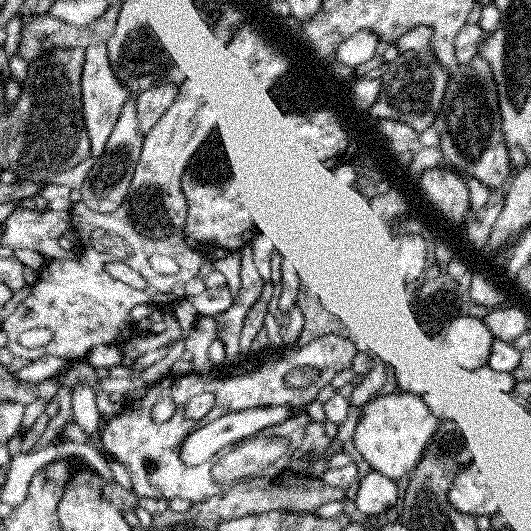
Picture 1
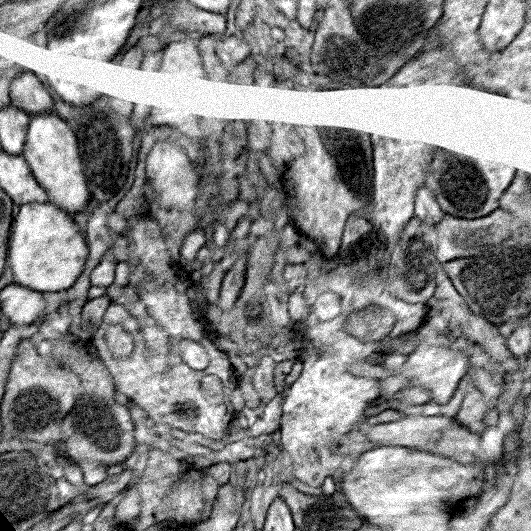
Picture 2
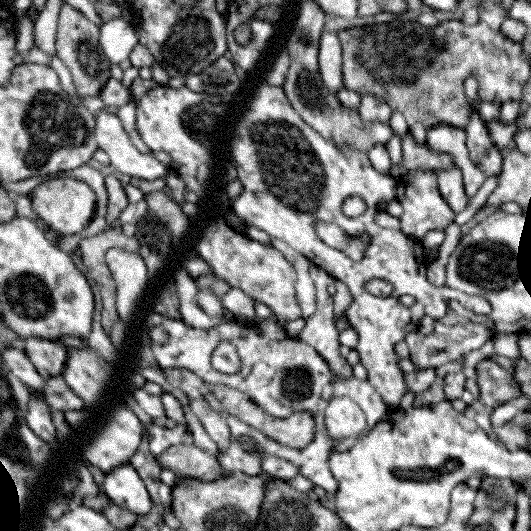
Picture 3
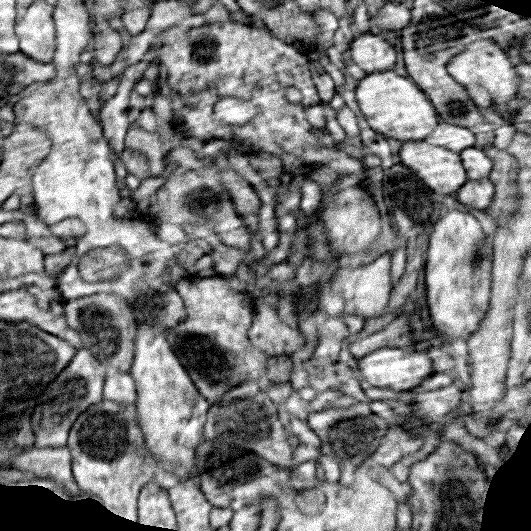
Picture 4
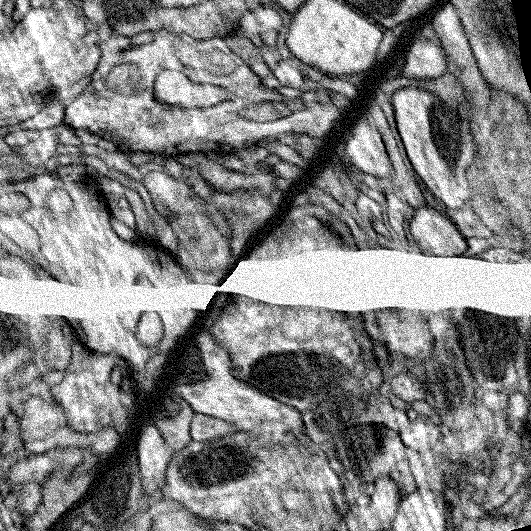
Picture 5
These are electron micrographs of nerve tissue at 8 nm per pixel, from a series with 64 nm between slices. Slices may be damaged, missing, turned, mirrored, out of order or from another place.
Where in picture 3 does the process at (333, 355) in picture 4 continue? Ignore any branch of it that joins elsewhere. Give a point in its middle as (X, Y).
(132, 213)

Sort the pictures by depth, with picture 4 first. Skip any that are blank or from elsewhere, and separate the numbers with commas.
4, 2, 1, 5, 3

